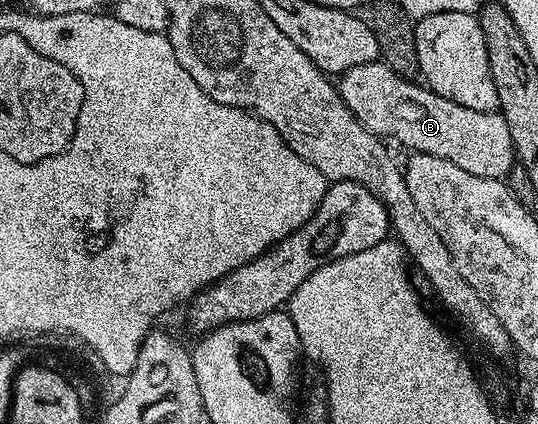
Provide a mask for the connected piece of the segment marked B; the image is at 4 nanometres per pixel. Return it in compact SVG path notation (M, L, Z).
M383 61L362 63L358 67L350 67L338 81L340 98L350 107L350 111L360 123L377 137L389 139L393 137L400 145L405 145L412 153L438 155L438 159L446 159L454 163L454 167L462 167L462 171L470 171L470 175L478 175L486 179L504 179L516 161L516 153L512 150L510 127L506 127L503 113L487 113L486 111L470 111L470 107L462 107L442 95L438 95L427 84L416 79L398 75Z

